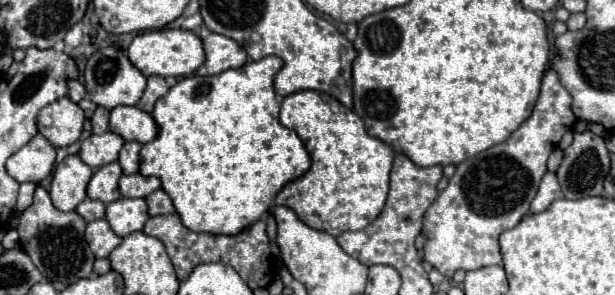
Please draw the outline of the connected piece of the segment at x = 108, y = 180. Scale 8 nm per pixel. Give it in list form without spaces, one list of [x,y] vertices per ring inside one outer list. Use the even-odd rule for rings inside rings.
[[[115,161],[115,163],[109,163],[101,169],[97,169],[89,181],[89,187],[87,187],[87,195],[91,199],[99,199],[103,203],[113,203],[121,197],[119,193],[119,177],[123,175],[121,171],[121,165]]]

